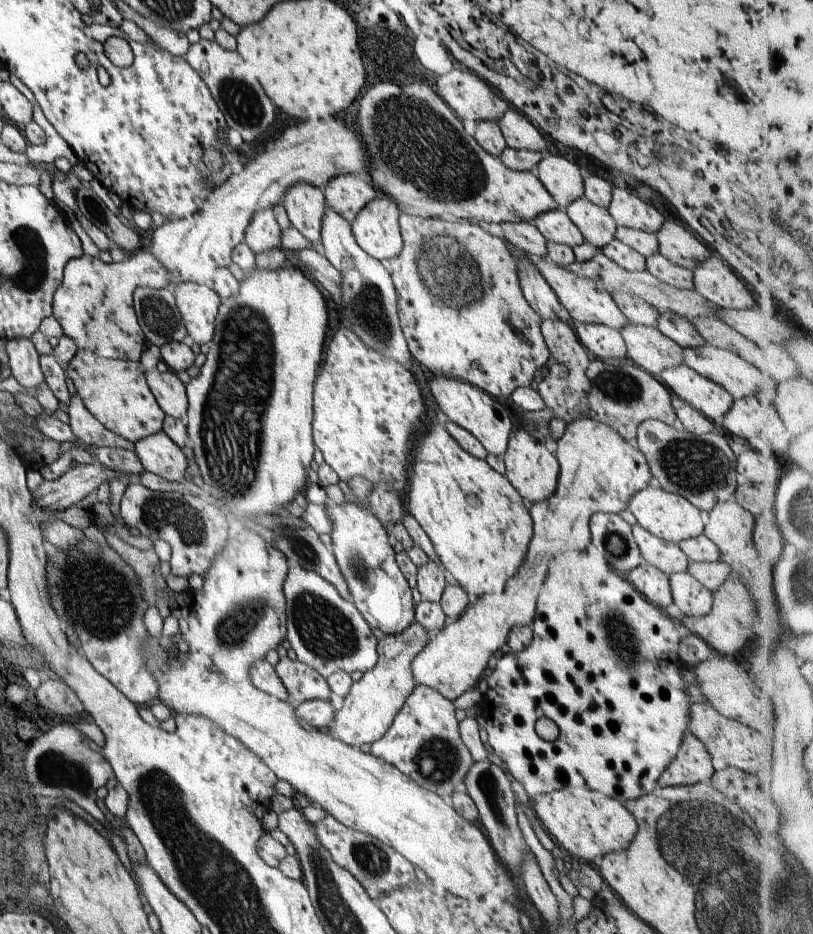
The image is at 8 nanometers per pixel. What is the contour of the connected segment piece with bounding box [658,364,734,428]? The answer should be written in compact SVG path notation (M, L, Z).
M686 364L668 367L658 378L670 392L711 419L717 428L733 405L734 398L726 389Z

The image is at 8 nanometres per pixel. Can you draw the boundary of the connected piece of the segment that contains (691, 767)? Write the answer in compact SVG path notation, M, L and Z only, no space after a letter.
M692 733L684 735L678 754L658 777L658 787L709 782L713 773L711 757L704 743Z

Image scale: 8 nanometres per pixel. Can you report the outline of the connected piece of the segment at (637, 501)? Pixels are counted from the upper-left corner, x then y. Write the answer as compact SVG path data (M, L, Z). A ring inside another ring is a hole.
M646 487L646 490L637 492L628 501L627 509L634 514L637 522L646 528L648 532L673 543L700 536L704 532L705 525L702 523L701 510L683 496L668 492L662 487Z

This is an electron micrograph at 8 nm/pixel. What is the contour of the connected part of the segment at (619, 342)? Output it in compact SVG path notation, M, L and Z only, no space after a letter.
M575 320L573 324L575 333L580 342L596 358L621 359L627 356L626 345L622 335L617 330L606 325L597 325Z

